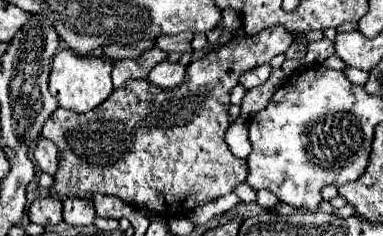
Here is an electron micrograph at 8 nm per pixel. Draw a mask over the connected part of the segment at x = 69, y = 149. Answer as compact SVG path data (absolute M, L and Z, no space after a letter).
M285 26L265 28L259 34L243 36L191 62L183 84L173 90L161 90L147 80L129 80L121 88L115 88L109 100L89 114L73 114L71 110L57 108L47 118L41 132L59 148L59 168L53 176L55 192L63 198L91 198L93 194L117 196L135 210L151 212L167 220L189 216L197 206L233 192L247 180L247 162L233 156L225 142L225 132L229 128L229 94L243 72L267 64L291 44L293 34Z

